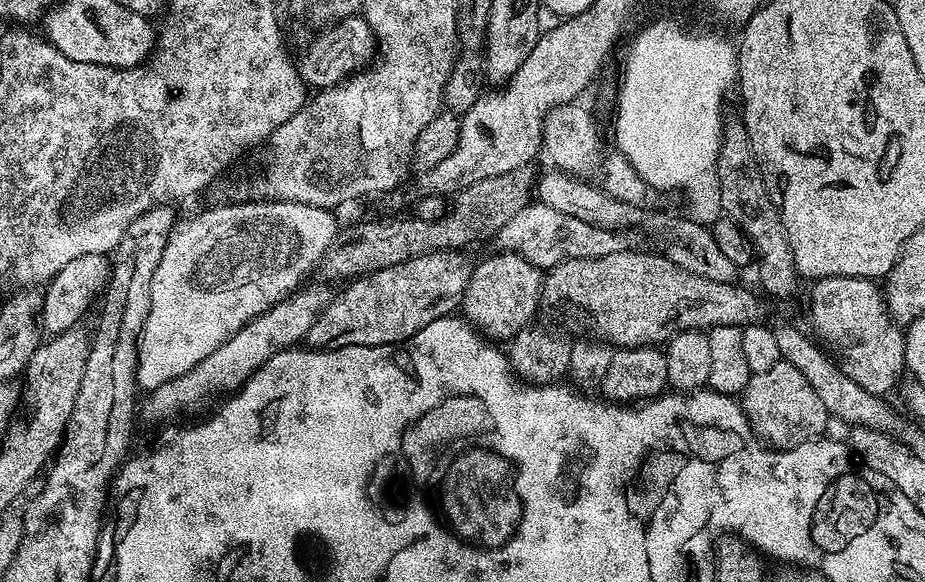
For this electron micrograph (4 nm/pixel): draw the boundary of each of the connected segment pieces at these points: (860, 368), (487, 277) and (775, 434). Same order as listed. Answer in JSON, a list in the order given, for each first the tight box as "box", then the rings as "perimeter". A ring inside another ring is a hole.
[{"box":[812,276,906,394],"perimeter":[[[822,276],[813,284],[816,284],[812,288],[815,335],[831,349],[844,373],[854,382],[868,391],[888,394],[906,372],[906,332],[888,312],[881,285],[867,276]]]},{"box":[462,250,544,342],"perimeter":[[[500,250],[497,253],[497,256],[488,256],[473,267],[472,277],[466,286],[462,315],[485,336],[508,342],[533,323],[532,315],[542,304],[544,276],[541,269],[517,252]]]},{"box":[742,359,830,450],"perimeter":[[[783,359],[770,366],[770,370],[752,373],[742,393],[742,407],[752,431],[765,445],[777,450],[823,437],[830,422],[830,415],[802,371]]]}]

